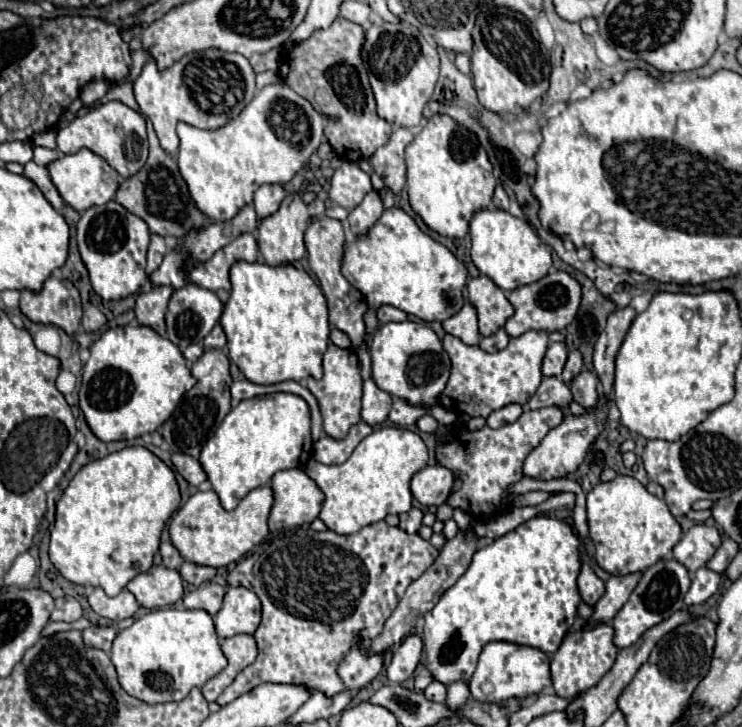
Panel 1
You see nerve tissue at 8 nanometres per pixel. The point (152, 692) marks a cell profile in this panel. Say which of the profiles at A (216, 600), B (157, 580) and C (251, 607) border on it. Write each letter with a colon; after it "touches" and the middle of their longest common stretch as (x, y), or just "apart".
A: touches (198, 608)
B: touches (159, 608)
C: touches (215, 628)

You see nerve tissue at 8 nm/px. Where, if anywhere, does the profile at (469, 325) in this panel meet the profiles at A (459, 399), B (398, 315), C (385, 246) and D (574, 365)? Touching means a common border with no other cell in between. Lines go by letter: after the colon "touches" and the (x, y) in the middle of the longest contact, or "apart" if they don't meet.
A: touches (461, 339)
B: apart
C: touches (455, 313)
D: apart

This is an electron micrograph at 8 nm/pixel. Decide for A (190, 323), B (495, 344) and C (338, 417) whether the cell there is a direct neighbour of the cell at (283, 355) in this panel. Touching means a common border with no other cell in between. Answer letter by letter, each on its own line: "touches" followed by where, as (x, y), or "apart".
A: touches (222, 311)
B: apart
C: touches (321, 364)

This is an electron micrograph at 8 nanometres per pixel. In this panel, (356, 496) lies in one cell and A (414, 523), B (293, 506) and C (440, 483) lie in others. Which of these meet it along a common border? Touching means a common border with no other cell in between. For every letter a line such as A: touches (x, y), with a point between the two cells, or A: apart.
A: touches (407, 511)
B: touches (318, 487)
C: touches (409, 483)

